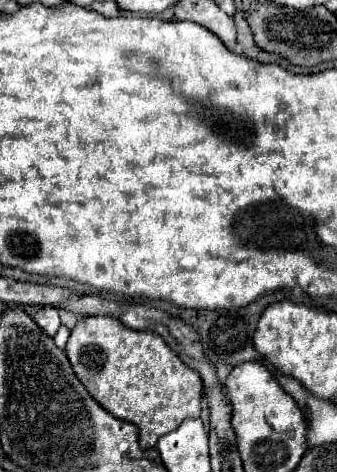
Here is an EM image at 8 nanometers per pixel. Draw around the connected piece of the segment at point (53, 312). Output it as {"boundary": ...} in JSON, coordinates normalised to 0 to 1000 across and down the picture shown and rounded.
{"boundary":[[[119,653],[107,665],[101,665],[101,682],[142,708],[142,712],[160,712],[178,695],[178,665],[166,653]]]}

